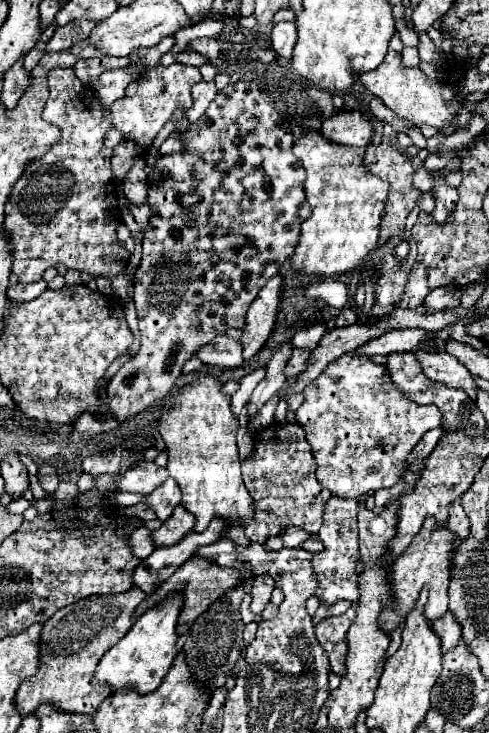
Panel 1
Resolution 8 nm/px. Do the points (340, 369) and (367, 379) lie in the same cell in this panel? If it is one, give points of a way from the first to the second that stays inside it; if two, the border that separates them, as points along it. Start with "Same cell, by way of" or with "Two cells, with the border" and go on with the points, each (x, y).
Same cell, by way of (353, 379)

